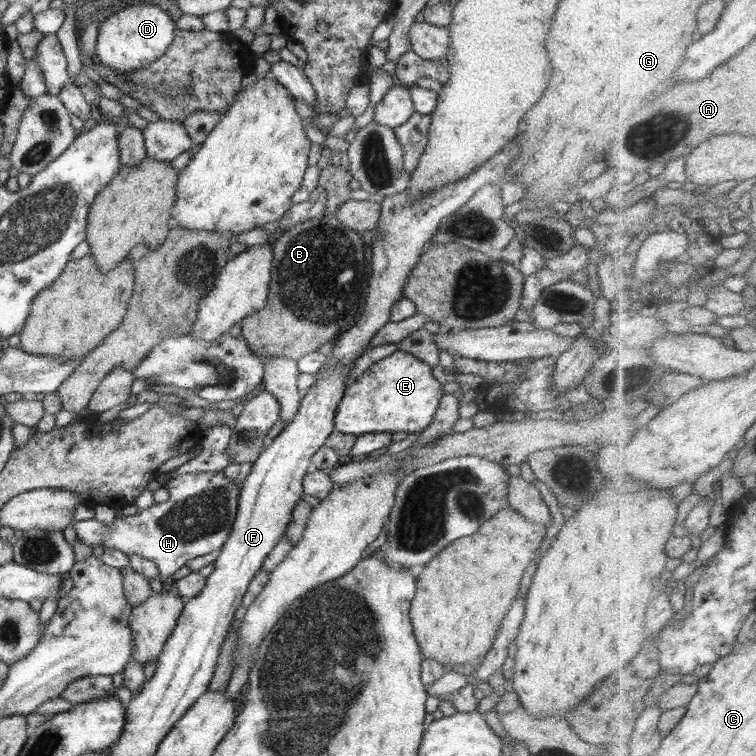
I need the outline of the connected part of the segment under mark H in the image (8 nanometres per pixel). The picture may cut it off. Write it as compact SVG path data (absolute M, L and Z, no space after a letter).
M224 471L185 473L176 475L167 483L169 498L155 503L134 514L118 515L109 527L93 520L74 521L78 540L92 548L101 544L121 553L144 557L154 562L160 570L161 582L172 587L172 575L188 561L218 551L224 546L230 534L233 518L237 514L239 486Z

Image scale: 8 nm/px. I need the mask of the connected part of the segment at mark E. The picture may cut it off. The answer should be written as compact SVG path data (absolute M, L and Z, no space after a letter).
M396 351L364 370L353 384L345 389L334 418L334 430L343 434L360 437L369 433L417 433L428 427L442 399L443 386L433 376L433 368L419 358L404 351Z

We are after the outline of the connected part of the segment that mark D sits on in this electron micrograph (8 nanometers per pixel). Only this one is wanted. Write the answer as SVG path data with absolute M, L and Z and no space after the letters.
M156 3L124 4L106 17L97 29L94 57L118 73L130 73L166 53L172 45L176 30L174 20Z

